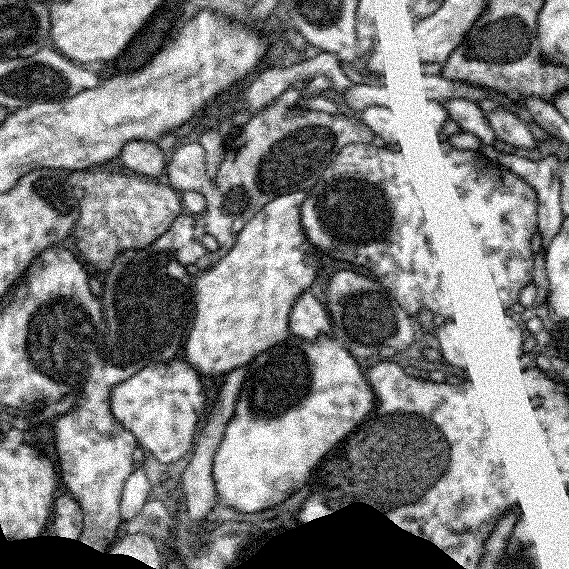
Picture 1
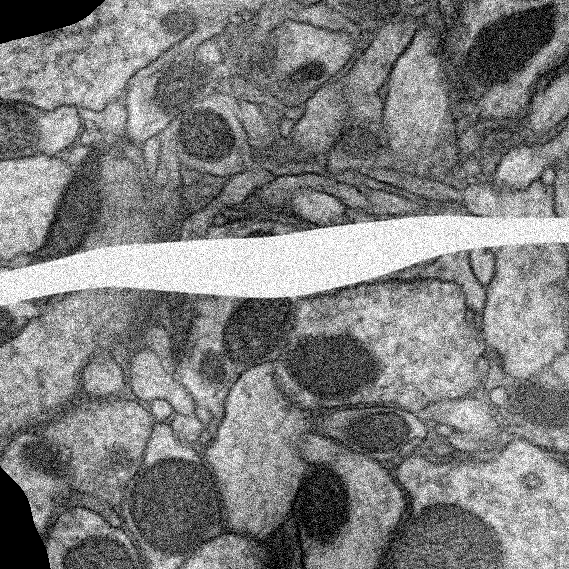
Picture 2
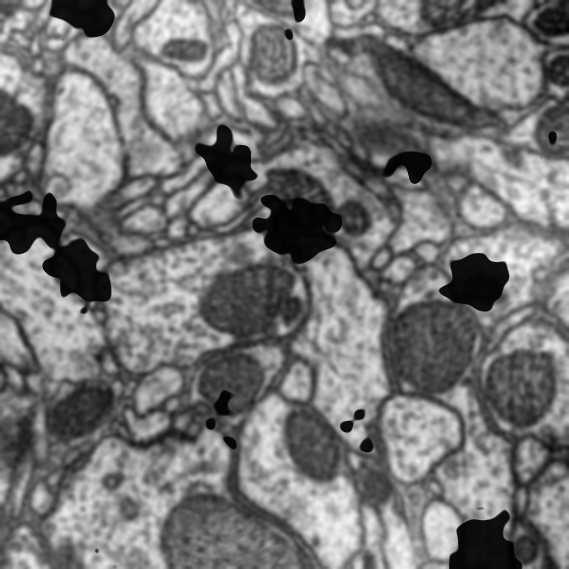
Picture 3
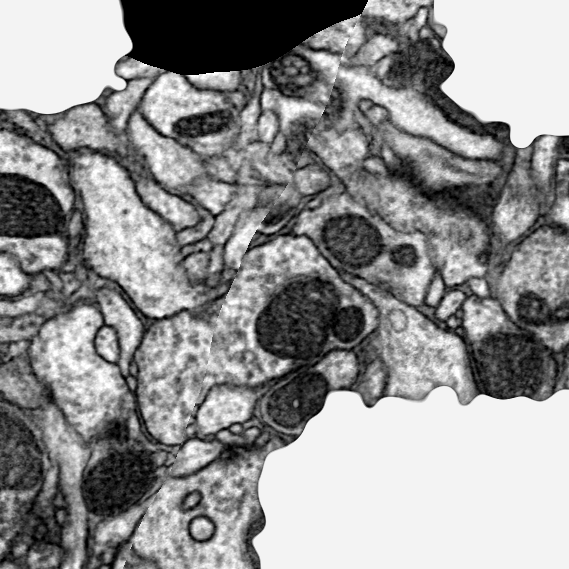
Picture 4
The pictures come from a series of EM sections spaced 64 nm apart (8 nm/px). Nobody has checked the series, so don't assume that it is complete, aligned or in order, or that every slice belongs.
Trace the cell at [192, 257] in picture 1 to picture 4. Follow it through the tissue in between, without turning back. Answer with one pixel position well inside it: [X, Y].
[452, 301]

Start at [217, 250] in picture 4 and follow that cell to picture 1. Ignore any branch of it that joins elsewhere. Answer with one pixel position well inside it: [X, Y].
[462, 140]

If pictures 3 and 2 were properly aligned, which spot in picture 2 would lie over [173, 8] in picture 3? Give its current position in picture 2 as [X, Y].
[299, 36]

